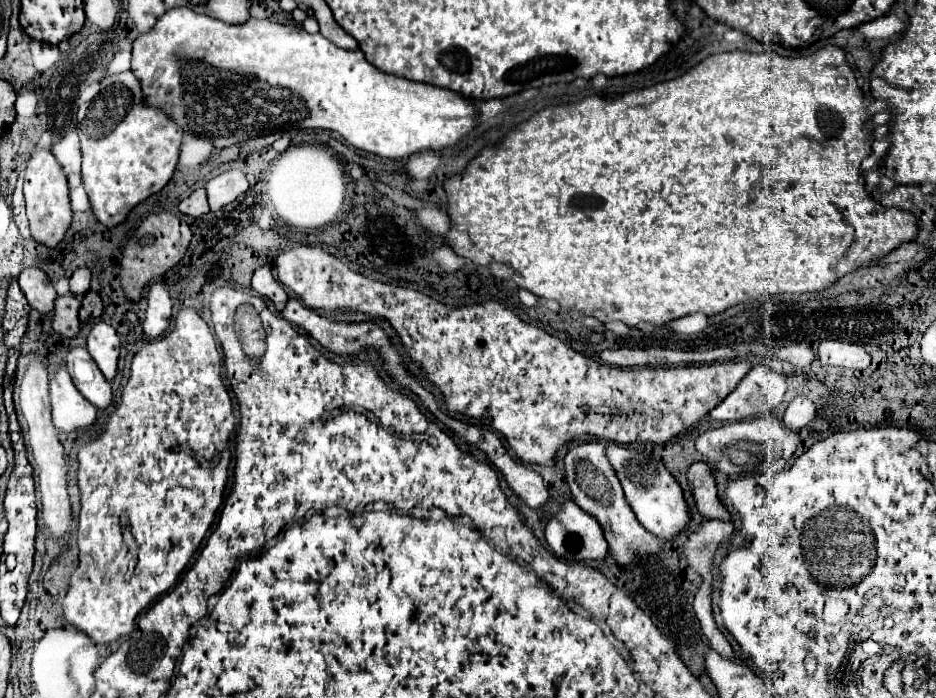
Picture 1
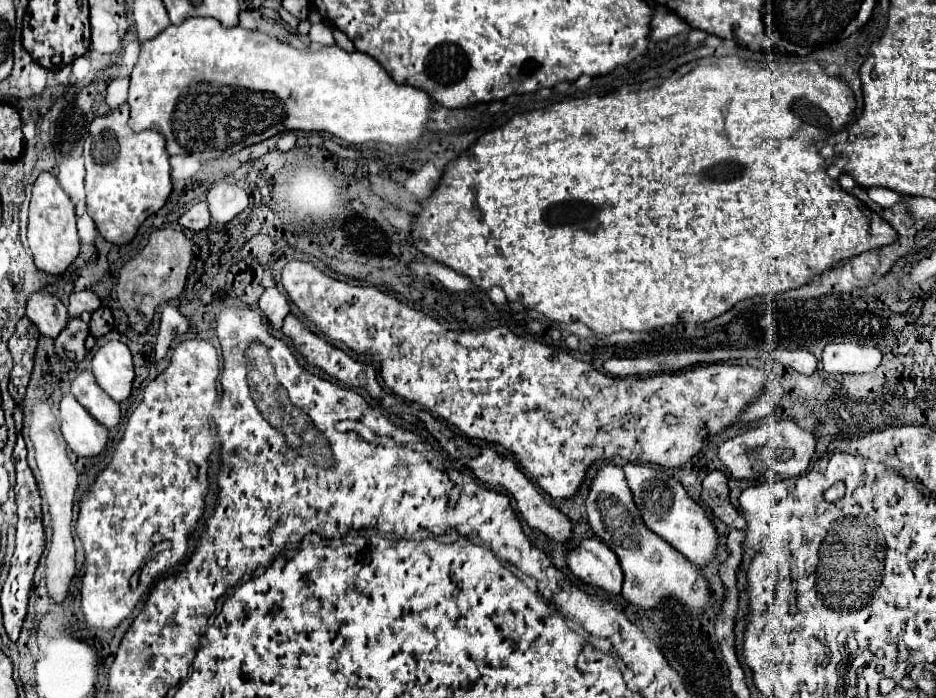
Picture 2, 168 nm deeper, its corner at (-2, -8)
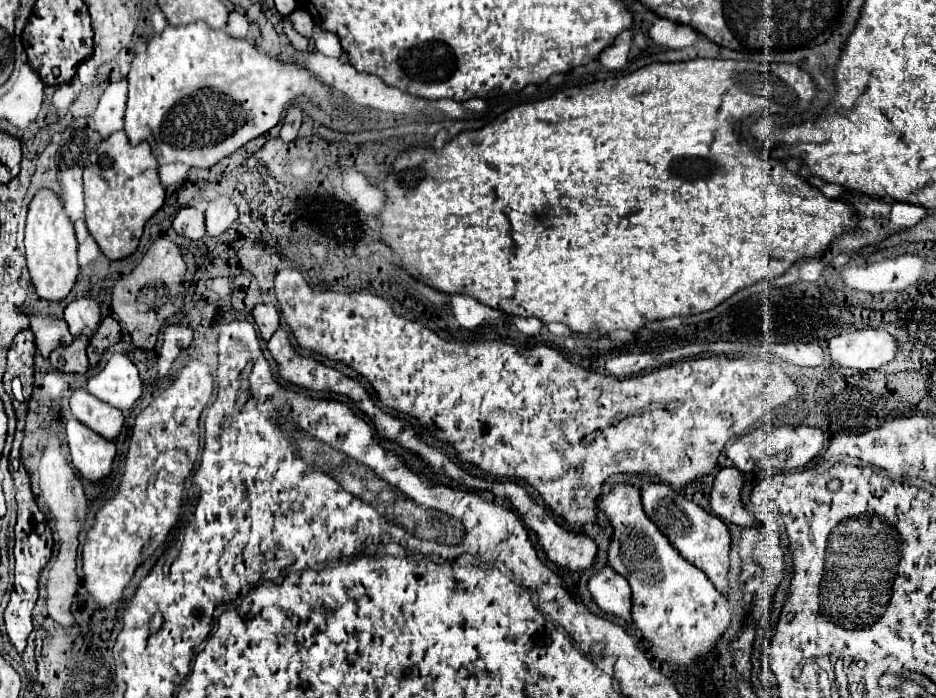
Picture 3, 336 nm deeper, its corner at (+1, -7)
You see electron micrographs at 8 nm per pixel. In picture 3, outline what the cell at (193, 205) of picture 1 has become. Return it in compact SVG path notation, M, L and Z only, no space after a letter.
M184 207L178 211L176 219L172 221L172 229L190 239L202 239L206 235L204 227L204 213L196 207Z

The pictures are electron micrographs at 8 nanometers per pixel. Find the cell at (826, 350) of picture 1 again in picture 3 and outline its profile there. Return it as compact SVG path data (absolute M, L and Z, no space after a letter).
M854 331L828 341L832 363L858 371L878 369L896 355L896 341L886 331Z

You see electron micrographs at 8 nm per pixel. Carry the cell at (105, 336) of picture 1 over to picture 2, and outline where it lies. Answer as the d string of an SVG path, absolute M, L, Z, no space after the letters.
M109 340L93 356L93 376L101 390L105 390L115 402L123 402L131 396L135 366L129 348L119 340Z

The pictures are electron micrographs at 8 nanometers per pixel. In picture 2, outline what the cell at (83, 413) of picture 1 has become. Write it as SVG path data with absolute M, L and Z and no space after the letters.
M67 394L61 400L59 416L63 438L77 456L93 458L105 450L109 430L97 424L97 420L75 400L75 396Z

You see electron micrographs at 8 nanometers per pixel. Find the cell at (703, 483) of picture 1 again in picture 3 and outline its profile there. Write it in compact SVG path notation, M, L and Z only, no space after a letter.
M736 467L720 469L710 491L710 507L718 517L730 523L736 523L740 527L752 527L756 519L750 511L742 507L742 501L740 501L742 481L744 481L744 475L736 471Z

